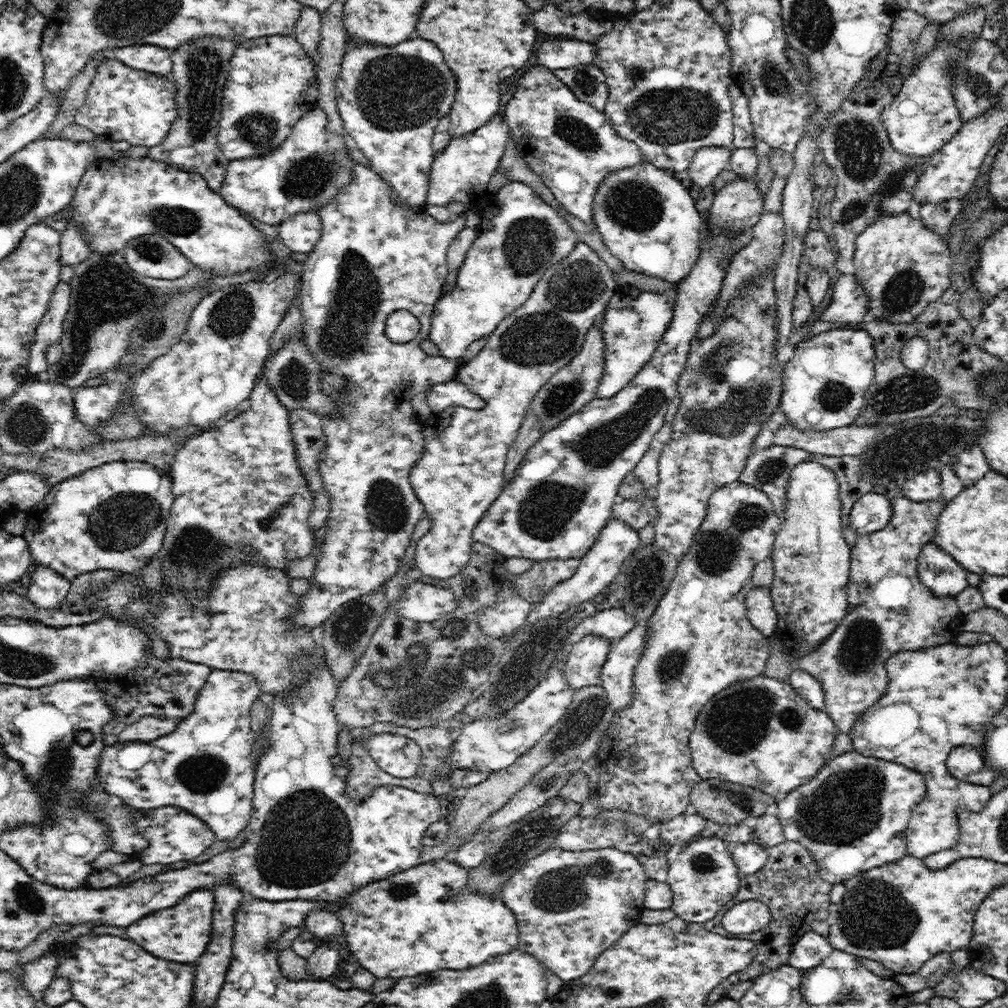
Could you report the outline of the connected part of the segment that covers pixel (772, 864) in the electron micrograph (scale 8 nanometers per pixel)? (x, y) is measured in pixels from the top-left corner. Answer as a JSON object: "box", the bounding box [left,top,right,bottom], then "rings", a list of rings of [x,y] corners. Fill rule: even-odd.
{"box":[702,840,833,1003],"rings":[[[785,840],[780,844],[775,844],[772,848],[766,848],[768,852],[768,860],[766,865],[756,874],[741,877],[740,889],[736,896],[729,900],[713,920],[708,920],[702,926],[708,932],[714,932],[725,937],[733,936],[722,927],[721,920],[728,909],[734,904],[744,902],[744,900],[761,900],[766,903],[771,912],[773,920],[770,925],[766,926],[754,934],[746,934],[745,938],[752,939],[752,942],[758,947],[758,952],[753,958],[753,962],[746,966],[744,970],[738,971],[725,979],[720,988],[714,988],[708,996],[708,1003],[713,1003],[720,998],[729,997],[728,989],[735,985],[735,982],[742,980],[750,980],[750,978],[759,977],[761,974],[767,973],[771,969],[775,969],[780,965],[786,964],[789,960],[794,944],[798,942],[800,936],[812,931],[812,922],[827,921],[828,907],[830,904],[830,892],[833,885],[823,880],[818,871],[817,862],[812,854],[802,844]]]}

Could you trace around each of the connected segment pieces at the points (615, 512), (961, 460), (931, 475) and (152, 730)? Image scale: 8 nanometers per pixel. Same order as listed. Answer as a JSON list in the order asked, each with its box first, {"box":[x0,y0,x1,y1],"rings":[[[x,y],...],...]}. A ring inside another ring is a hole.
[{"box":[612,493,658,531],"rings":[[[655,493],[652,497],[643,499],[624,499],[620,504],[615,504],[612,508],[612,517],[615,520],[622,520],[637,531],[640,528],[658,522],[658,508],[655,504]]]},{"box":[949,445,991,487],"rings":[[[978,445],[956,454],[949,464],[966,487],[976,484],[991,469]]]},{"box":[901,469,941,501],"rings":[[[928,469],[906,480],[901,487],[902,496],[914,501],[931,501],[941,496],[939,470]]]},{"box":[117,715,178,744],"rings":[[[146,715],[123,728],[118,734],[117,742],[123,744],[129,744],[132,741],[148,743],[176,730],[176,724],[178,724],[178,719]]]}]

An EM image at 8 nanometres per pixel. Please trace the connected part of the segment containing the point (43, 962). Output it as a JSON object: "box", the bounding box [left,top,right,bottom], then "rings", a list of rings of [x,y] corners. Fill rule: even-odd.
{"box":[21,949,58,1000],"rings":[[[48,949],[39,959],[24,965],[21,982],[34,999],[45,1000],[46,990],[51,986],[50,982],[56,978],[56,966],[58,959]]]}

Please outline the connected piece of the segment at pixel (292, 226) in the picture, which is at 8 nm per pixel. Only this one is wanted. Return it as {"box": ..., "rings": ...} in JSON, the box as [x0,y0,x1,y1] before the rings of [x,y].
{"box":[278,211,322,253],"rings":[[[316,211],[298,212],[278,225],[278,239],[292,253],[310,253],[320,240],[322,225]]]}

